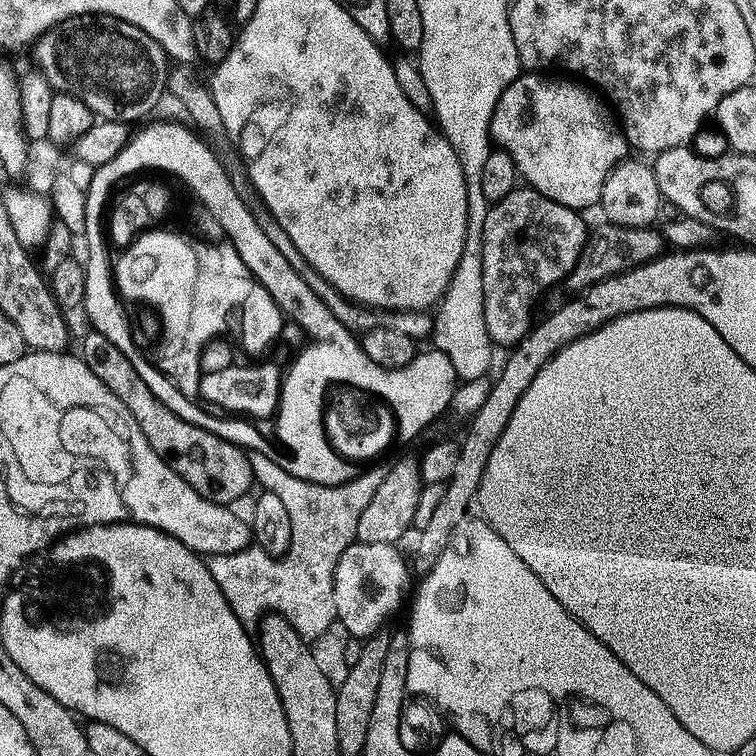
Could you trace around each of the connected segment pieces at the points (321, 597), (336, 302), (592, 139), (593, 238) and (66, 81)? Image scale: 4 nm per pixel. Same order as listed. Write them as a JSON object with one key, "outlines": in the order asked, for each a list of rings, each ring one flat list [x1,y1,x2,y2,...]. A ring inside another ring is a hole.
{"outlines":[[[252,452,249,460,257,485,277,494,285,503,291,522,288,550,283,558,276,559,276,584,280,584,280,592,296,592,296,596,292,596,296,604,292,604,292,600,288,600,288,604,280,604,280,608,276,608,276,604,268,604,268,614,286,617,305,643,313,644,337,623,333,592,337,562,353,541,360,516,370,505,378,488,372,488,372,492,364,492,364,488,360,488,360,484,364,484,363,474,348,484,324,487,295,478,288,471,284,476,276,476,276,472,280,472,282,468,261,452],[292,484,296,484,296,488,292,488],[364,496,368,496,368,500,364,500]],[[273,217,269,220,261,220,259,226,262,227,263,232,270,238,271,242,274,243,274,246,278,247,283,257,294,266,296,272,298,272,310,288,320,296,320,300,323,301,334,316,338,318,343,325,347,326,353,334,361,333,371,326,375,326,390,327,394,329,396,333,410,337,417,342,423,342,423,340,426,342,431,339,434,326,436,325,436,319,431,313,399,312,385,314,376,310,362,308,360,305,353,303,352,300,348,300,336,287,331,286,330,282,326,282,321,275,318,275,317,272,313,270,313,267,302,258,302,254,300,254,298,248,294,246,294,242,291,242,289,235,282,230,280,224,277,223]],[[521,74,508,87,508,92,502,94,494,110,492,139,510,154,510,158,514,158,520,179,527,187,567,208,595,209,602,198,606,178,610,178,612,171,629,159,630,145,609,105,591,87,572,78,555,80,552,76,555,75]],[[607,222,601,225,601,228,591,229,588,245,584,247,582,258,578,258,578,266,574,266,574,270,562,285,563,291,572,292,568,294,586,292,601,284,603,280,626,274,665,255,666,241,661,231,652,228,623,228]],[[76,16,44,33,34,45,36,64,41,76,53,92,73,96,82,101,96,116,97,121,135,125,135,120,147,121,152,111,166,99,166,85,170,75,168,55,138,26,115,20,109,16]]]}

